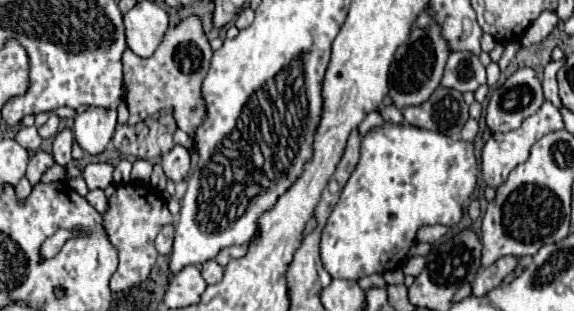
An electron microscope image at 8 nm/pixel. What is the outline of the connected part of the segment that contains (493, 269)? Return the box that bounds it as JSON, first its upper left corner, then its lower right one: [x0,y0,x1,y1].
[472,257,518,295]

